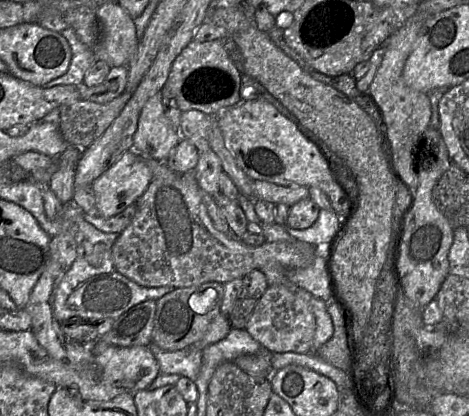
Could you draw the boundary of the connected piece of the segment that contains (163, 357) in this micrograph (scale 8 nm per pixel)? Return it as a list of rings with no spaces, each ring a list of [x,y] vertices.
[[[152,342],[149,348],[158,361],[161,373],[146,390],[175,385],[181,376],[193,381],[198,377],[203,356],[203,350],[199,347],[191,346],[178,351],[166,351]]]

